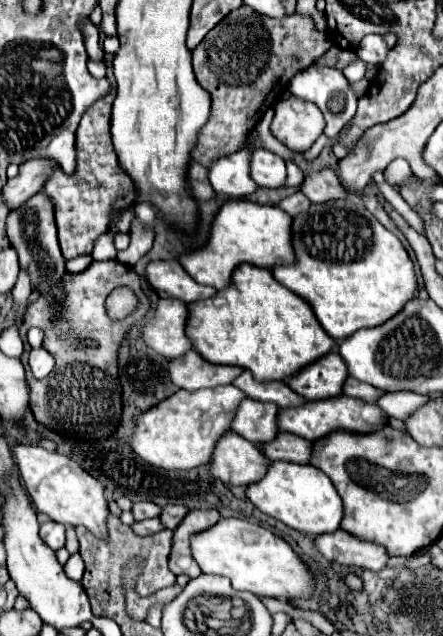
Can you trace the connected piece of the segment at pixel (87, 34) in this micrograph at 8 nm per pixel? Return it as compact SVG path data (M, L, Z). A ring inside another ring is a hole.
M86 22L84 26L84 42L86 42L88 56L94 62L104 62L104 50L100 50L100 44L98 44L98 28L92 22Z

